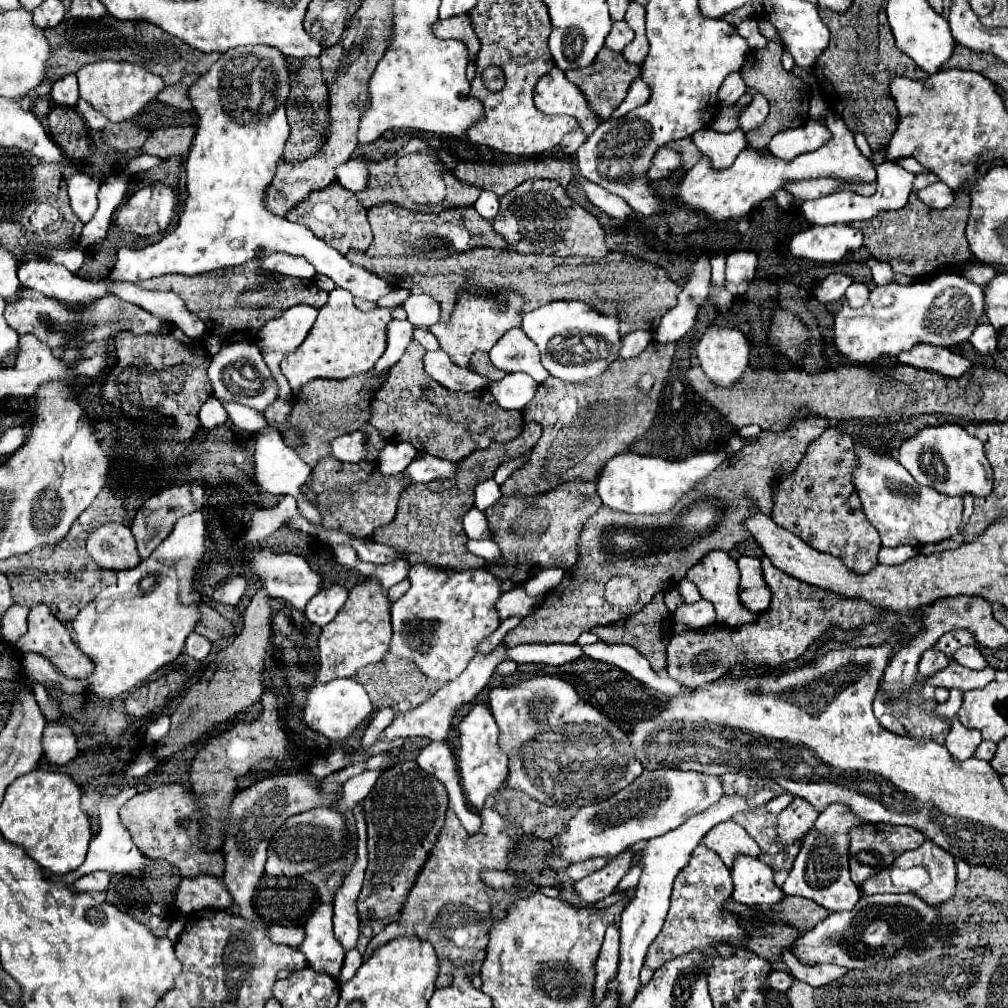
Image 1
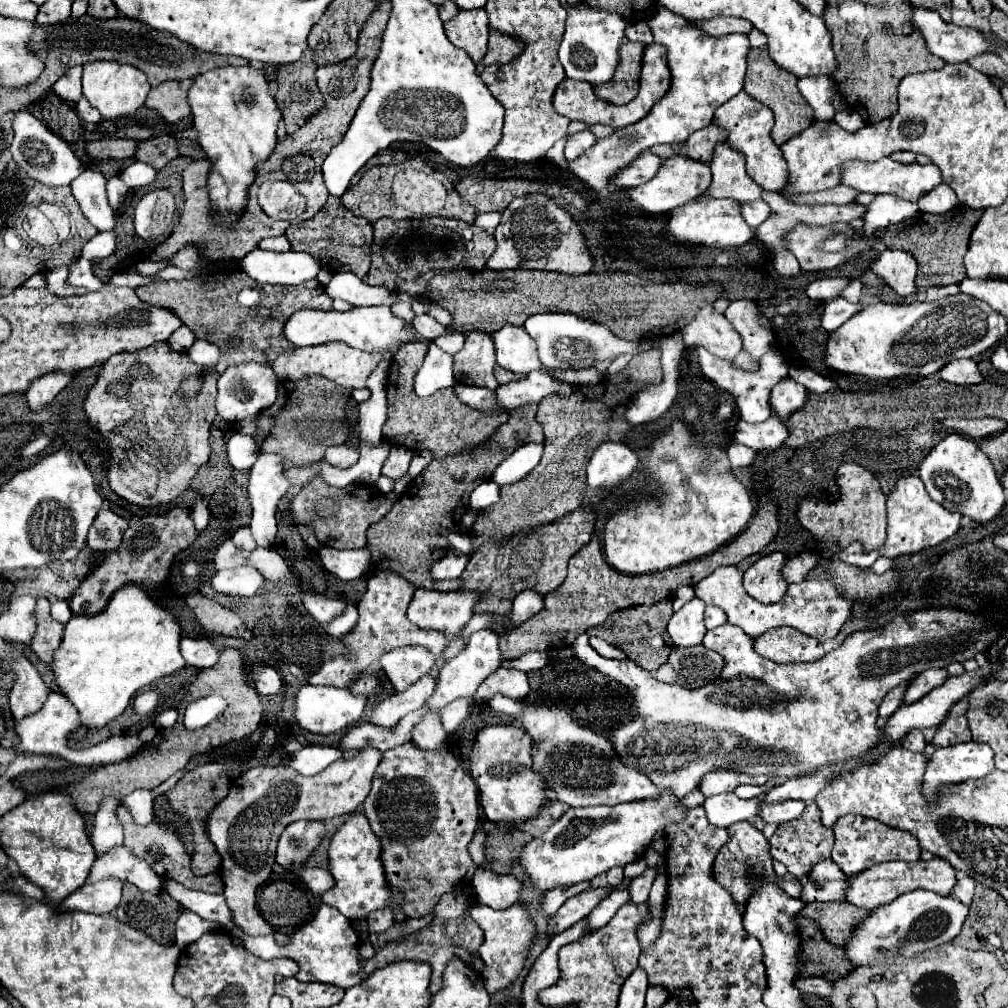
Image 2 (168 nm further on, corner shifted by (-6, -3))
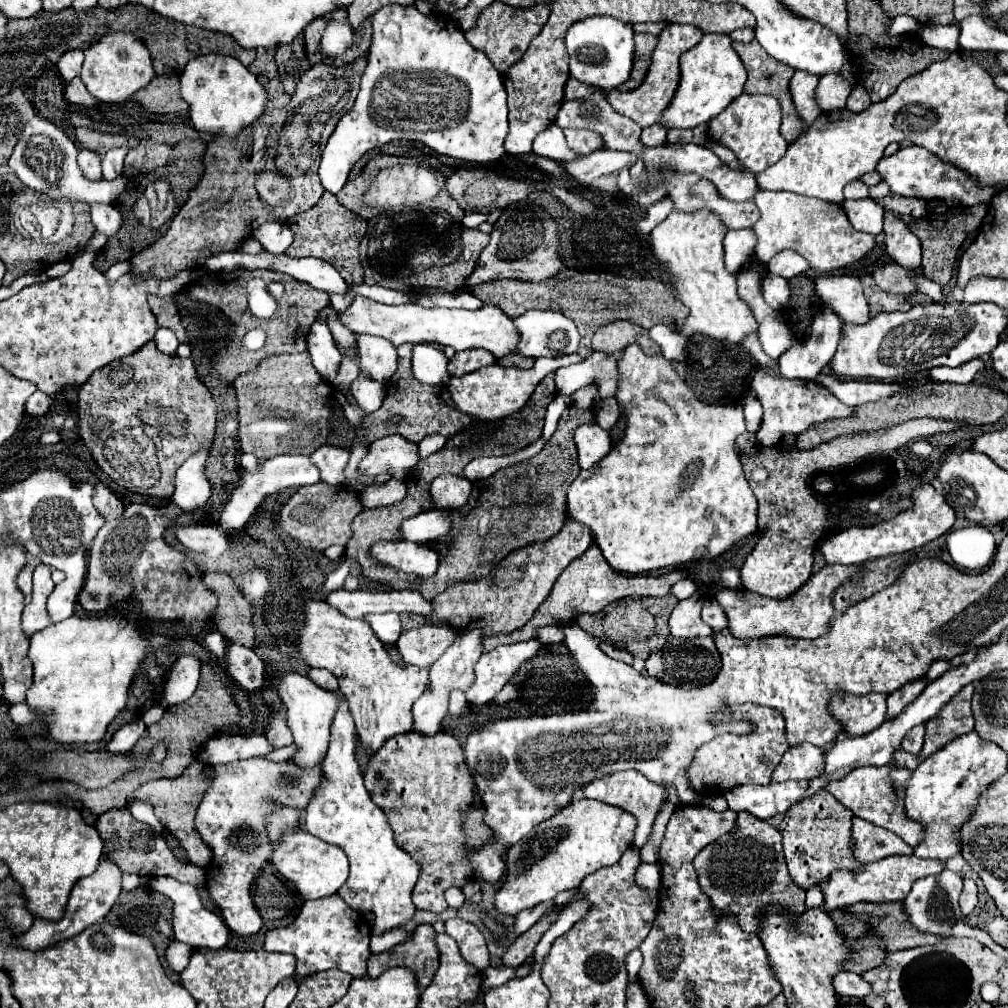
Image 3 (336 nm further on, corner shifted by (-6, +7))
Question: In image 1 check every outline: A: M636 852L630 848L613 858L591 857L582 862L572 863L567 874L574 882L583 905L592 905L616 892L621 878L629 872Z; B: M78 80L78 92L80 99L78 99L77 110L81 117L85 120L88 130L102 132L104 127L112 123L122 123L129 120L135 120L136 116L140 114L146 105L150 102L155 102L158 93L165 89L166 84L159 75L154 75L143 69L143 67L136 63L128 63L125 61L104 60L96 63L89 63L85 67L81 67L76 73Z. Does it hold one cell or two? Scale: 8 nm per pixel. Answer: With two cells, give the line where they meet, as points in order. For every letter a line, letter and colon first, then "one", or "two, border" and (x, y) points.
A: two, border (610, 858), (600, 868), (574, 882)
B: two, border (80, 98), (84, 98), (109, 122)

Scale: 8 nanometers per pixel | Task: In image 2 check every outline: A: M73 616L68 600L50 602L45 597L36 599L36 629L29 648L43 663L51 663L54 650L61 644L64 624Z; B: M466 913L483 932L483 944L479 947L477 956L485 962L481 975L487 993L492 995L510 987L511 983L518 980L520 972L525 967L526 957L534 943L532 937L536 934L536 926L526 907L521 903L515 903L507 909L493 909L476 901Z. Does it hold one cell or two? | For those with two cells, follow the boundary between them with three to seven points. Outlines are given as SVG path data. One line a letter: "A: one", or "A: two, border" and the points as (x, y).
A: two, border (51, 602), (49, 604), (50, 615), (63, 625)
B: one

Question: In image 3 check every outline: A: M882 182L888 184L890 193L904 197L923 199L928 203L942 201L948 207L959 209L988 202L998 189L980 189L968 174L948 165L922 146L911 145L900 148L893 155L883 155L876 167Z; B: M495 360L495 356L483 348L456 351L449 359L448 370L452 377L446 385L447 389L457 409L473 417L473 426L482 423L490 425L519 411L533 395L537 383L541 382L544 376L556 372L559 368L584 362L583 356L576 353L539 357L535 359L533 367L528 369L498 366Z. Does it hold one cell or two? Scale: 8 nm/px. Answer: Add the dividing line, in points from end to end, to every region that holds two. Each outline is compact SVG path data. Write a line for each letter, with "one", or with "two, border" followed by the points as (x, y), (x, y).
A: one
B: two, border (495, 364), (483, 366), (469, 373), (452, 377)

